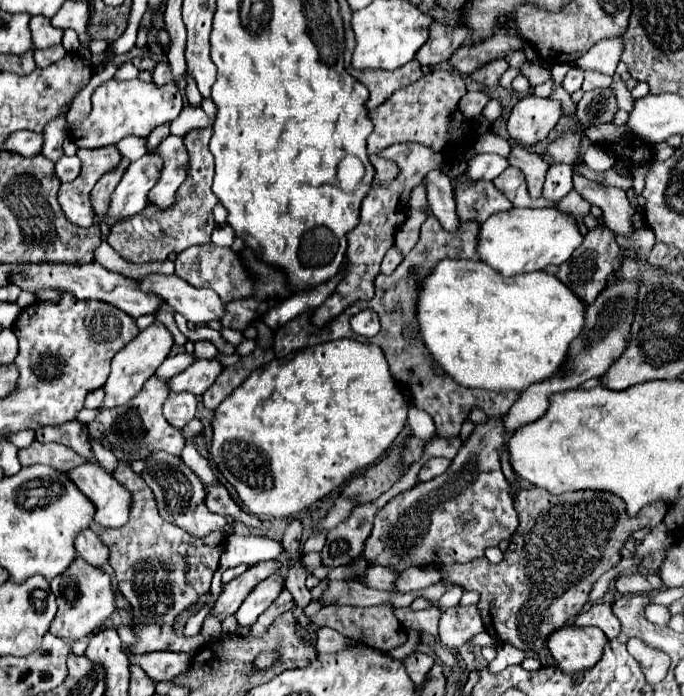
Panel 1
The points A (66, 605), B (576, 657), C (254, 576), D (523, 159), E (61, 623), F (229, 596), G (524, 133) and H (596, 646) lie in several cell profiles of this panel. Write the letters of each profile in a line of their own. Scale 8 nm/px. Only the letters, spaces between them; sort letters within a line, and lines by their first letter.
A E
B H
C F
D
G

